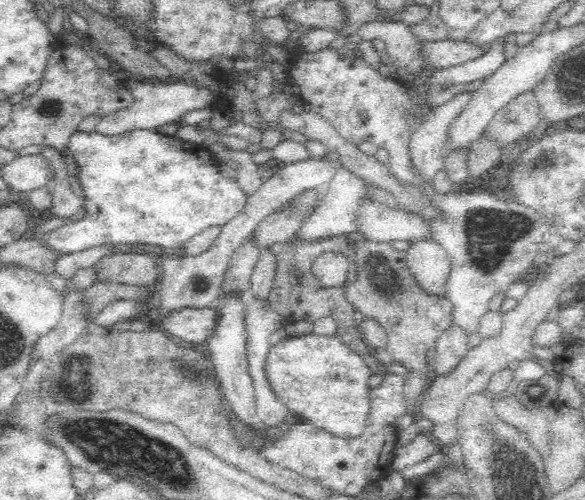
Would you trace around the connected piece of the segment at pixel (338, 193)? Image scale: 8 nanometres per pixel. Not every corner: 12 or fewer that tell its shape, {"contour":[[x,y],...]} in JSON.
{"contour":[[331,163],[321,206],[293,236],[309,244],[349,234],[361,179]]}

